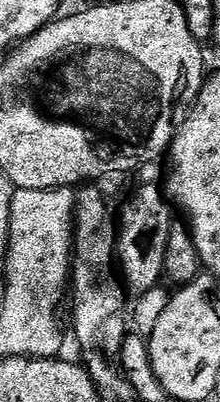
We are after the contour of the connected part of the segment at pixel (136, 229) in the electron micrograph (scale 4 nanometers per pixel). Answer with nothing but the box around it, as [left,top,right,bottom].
[117,183,173,296]

